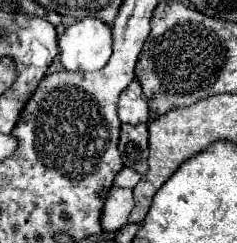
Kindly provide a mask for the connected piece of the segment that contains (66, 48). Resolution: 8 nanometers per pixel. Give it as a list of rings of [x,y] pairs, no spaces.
[[[86,17],[60,37],[60,63],[66,71],[98,71],[112,55],[112,31],[98,19]]]

